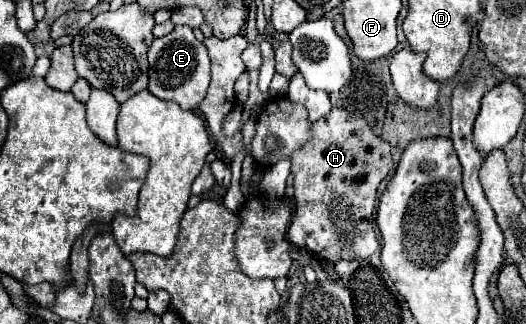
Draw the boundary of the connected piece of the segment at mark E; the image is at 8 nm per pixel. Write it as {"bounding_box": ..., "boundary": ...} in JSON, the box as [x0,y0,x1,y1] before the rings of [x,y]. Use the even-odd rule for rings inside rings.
{"bounding_box":[148,27,210,109],"boundary":[[[174,27],[172,33],[156,37],[148,49],[148,63],[148,89],[152,95],[166,101],[174,101],[182,109],[196,109],[200,105],[210,85],[210,57],[204,43],[194,37],[190,27]]]}

